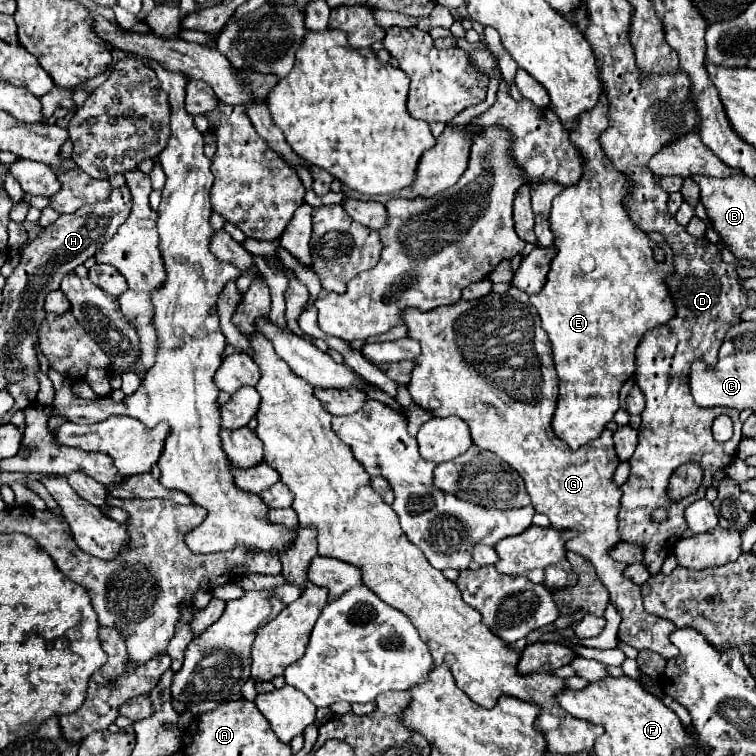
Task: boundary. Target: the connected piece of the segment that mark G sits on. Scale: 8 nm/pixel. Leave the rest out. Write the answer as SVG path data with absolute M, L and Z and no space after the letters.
M510 287L504 297L490 293L480 301L458 301L456 305L448 305L444 309L434 309L432 313L422 313L418 309L404 311L404 323L410 331L410 337L420 341L422 355L416 359L416 369L410 379L410 395L416 403L420 403L434 417L450 417L456 415L466 421L472 433L474 445L496 453L500 459L508 461L524 479L526 489L532 497L532 505L538 513L548 515L554 529L576 529L578 539L570 539L566 549L588 559L598 579L608 589L610 602L622 612L622 621L618 629L618 641L636 647L638 651L650 649L664 659L674 659L678 649L670 643L670 633L676 629L672 621L646 613L642 607L640 585L624 575L628 563L614 561L610 551L622 541L618 533L618 509L620 509L620 487L612 481L620 459L614 451L612 431L604 431L598 441L592 441L578 451L568 449L564 441L554 437L550 421L556 409L556 371L552 361L550 341L540 327L540 317L536 317L536 309L532 309L530 297Z

